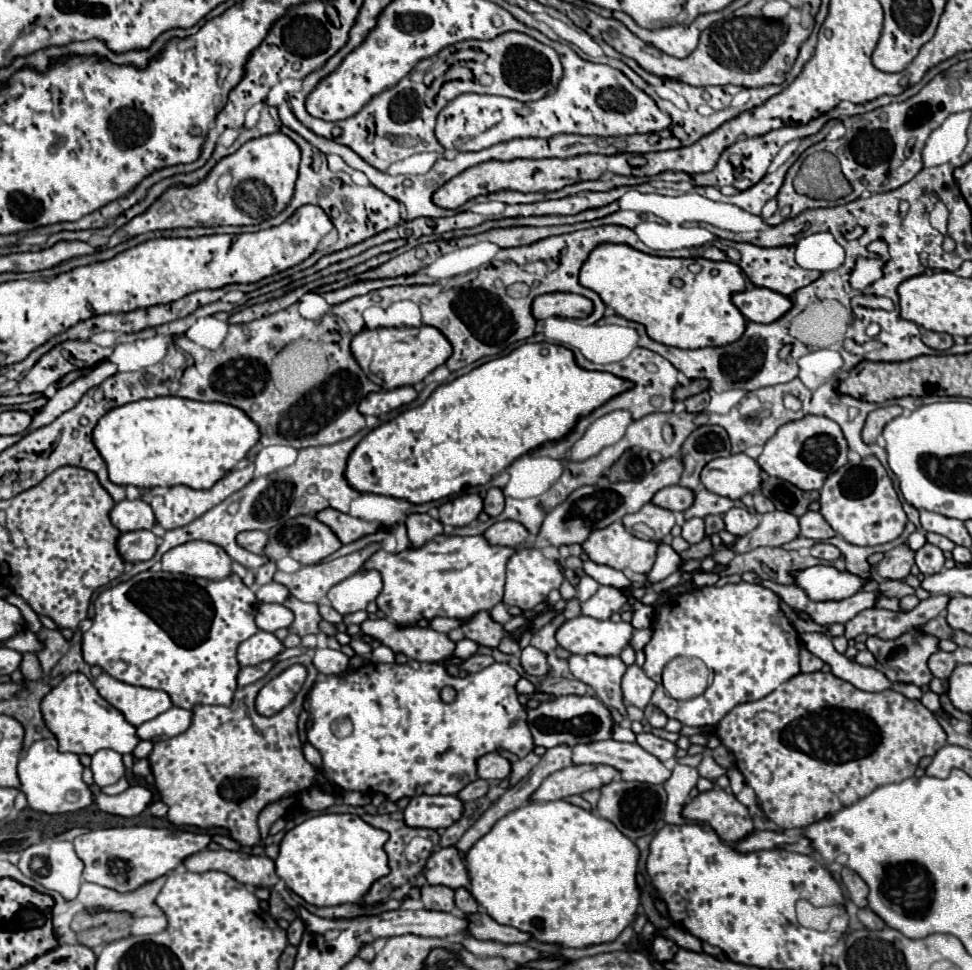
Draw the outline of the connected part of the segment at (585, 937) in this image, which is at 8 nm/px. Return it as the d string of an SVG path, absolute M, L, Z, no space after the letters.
M550 801L526 803L502 817L492 831L478 839L466 853L466 869L472 879L470 893L496 923L516 927L528 933L536 943L584 949L612 943L634 923L640 907L640 887L636 883L638 857L638 847L608 819L566 801Z

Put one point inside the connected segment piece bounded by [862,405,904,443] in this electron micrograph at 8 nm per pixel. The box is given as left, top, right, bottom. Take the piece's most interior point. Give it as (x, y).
(877, 420)

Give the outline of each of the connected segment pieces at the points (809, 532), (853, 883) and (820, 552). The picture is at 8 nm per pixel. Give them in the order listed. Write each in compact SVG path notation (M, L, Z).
M808 511L800 517L800 533L814 541L828 541L830 537L836 537L836 531L816 511Z
M846 867L842 869L842 881L848 889L848 895L850 895L852 903L860 909L868 907L868 887L866 887L866 883L854 871L850 871Z
M816 543L810 549L810 555L816 559L824 559L824 561L836 561L840 557L840 551L830 543Z

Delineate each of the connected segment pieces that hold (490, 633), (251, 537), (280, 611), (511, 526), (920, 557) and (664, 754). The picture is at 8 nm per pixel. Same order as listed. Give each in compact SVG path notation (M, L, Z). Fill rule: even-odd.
M478 611L470 619L462 619L464 623L458 629L452 629L448 637L452 641L470 639L484 647L498 647L500 641L506 635L503 625L496 624L490 617L490 611Z
M246 531L242 535L238 535L238 545L242 545L244 549L252 551L252 553L264 553L264 547L268 543L268 535L264 531Z
M266 603L258 607L258 615L256 615L256 625L262 631L274 633L282 627L290 627L290 623L294 621L294 615L290 609L286 609L284 605L274 605L274 603Z
M496 521L490 529L486 529L484 537L492 545L508 545L508 547L518 547L524 543L528 537L528 529L518 523L518 521Z
M926 543L918 553L916 553L916 565L922 575L934 575L940 573L944 567L944 555L936 545Z
M640 733L640 735L636 737L636 741L638 741L638 745L640 745L642 749L646 749L648 753L652 753L654 757L658 757L658 759L662 759L662 761L668 761L668 759L674 757L676 751L678 751L678 747L676 747L674 743L662 739L662 737L656 737L656 735L652 735L652 733Z

